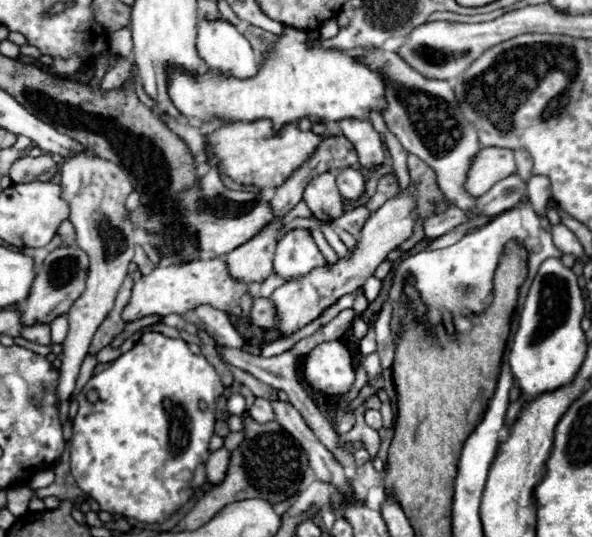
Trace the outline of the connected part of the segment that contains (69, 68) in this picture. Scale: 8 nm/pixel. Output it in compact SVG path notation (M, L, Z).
M78 56L68 58L68 60L56 58L56 60L54 60L54 64L52 64L52 70L54 70L54 74L56 74L56 76L64 76L64 78L68 78L68 76L72 76L72 74L80 68L80 64L82 64L82 60L80 60Z

